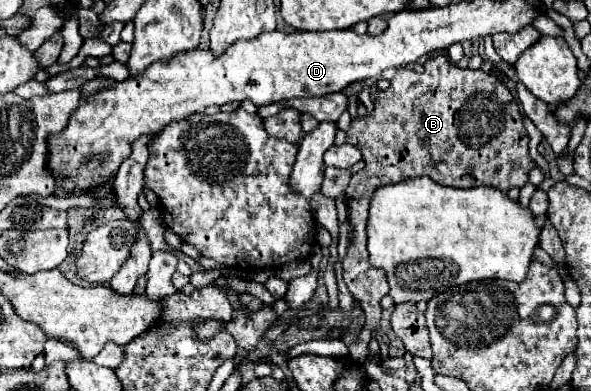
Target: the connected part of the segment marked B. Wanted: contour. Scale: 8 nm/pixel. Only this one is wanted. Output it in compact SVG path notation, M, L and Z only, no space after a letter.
M446 57L428 59L424 73L416 73L408 67L398 69L390 89L378 93L374 111L352 121L346 143L356 145L366 161L366 167L352 175L346 189L348 219L354 237L342 261L344 283L366 315L366 325L360 331L358 341L350 347L350 357L356 363L364 363L368 359L372 331L380 323L380 299L390 289L386 271L370 265L366 249L368 205L374 191L382 185L400 183L406 177L430 177L440 185L460 189L478 185L500 191L512 187L520 189L528 183L528 173L536 163L528 153L528 133L524 129L520 105L508 87L482 69L460 69Z

